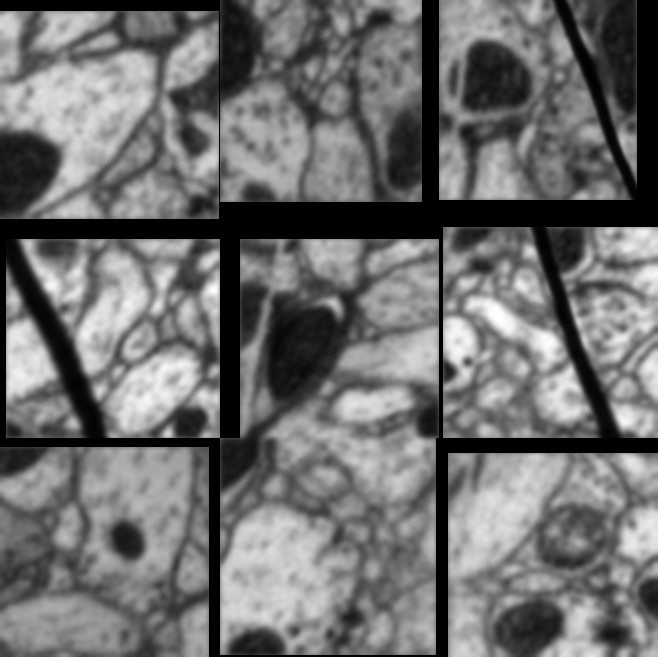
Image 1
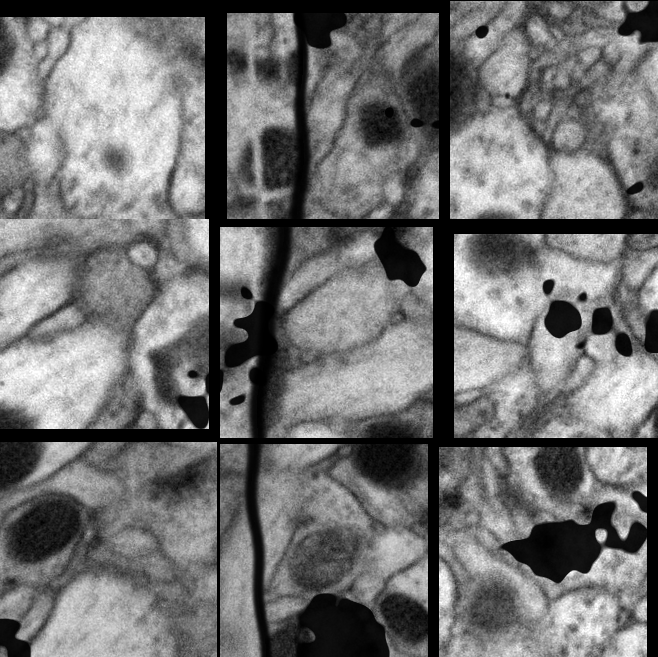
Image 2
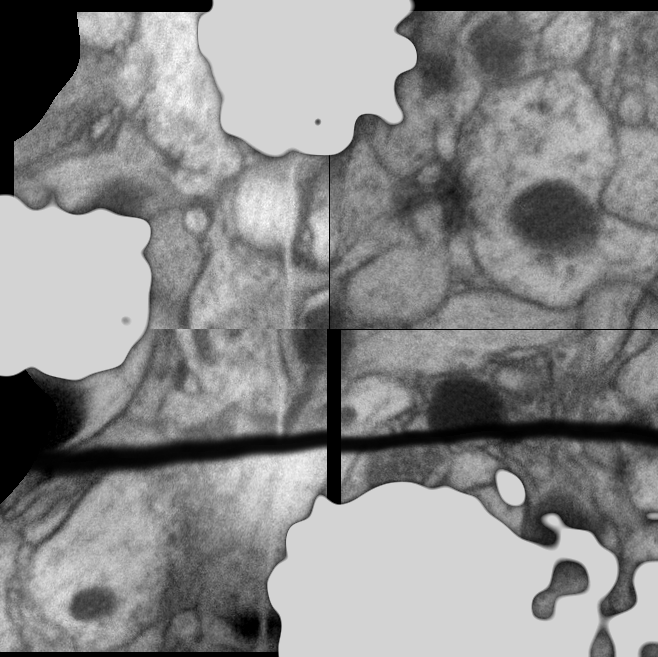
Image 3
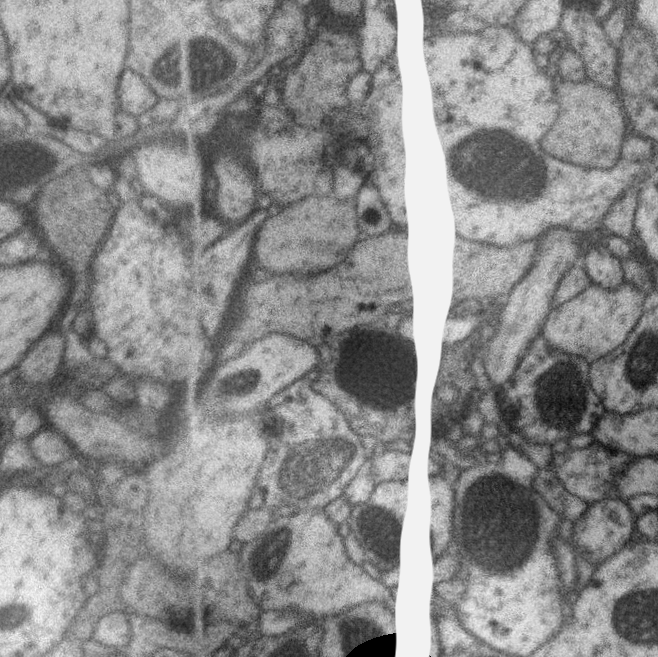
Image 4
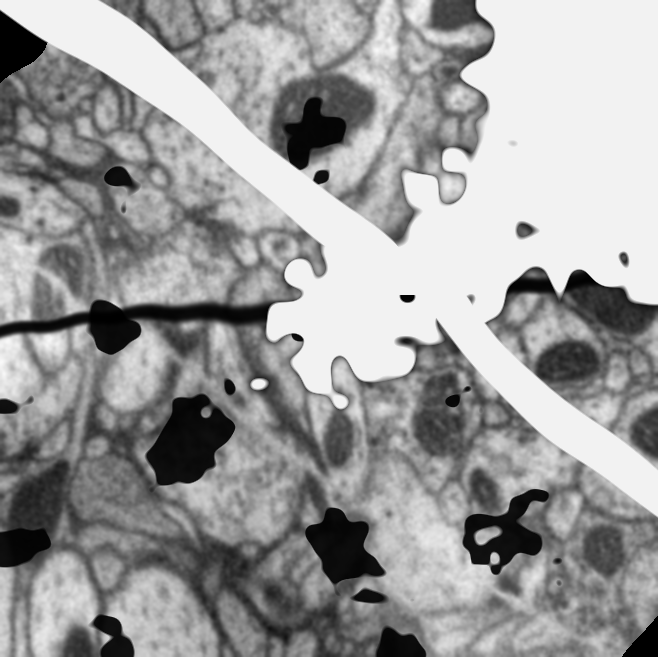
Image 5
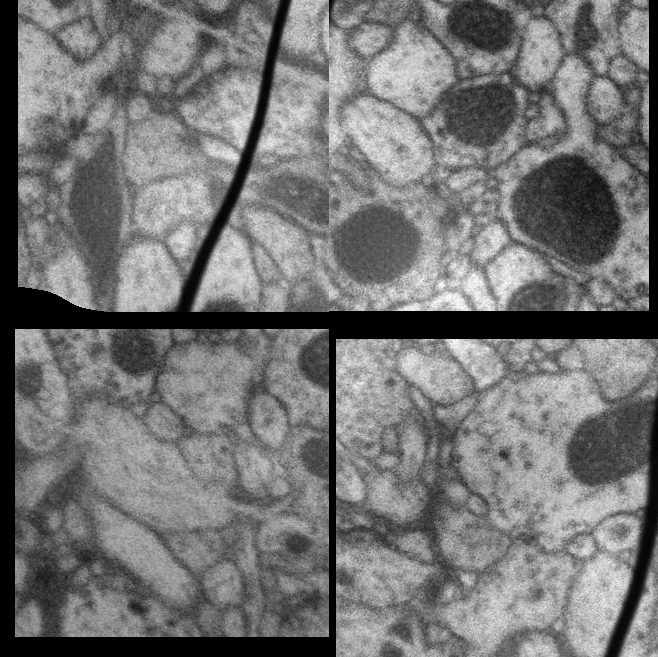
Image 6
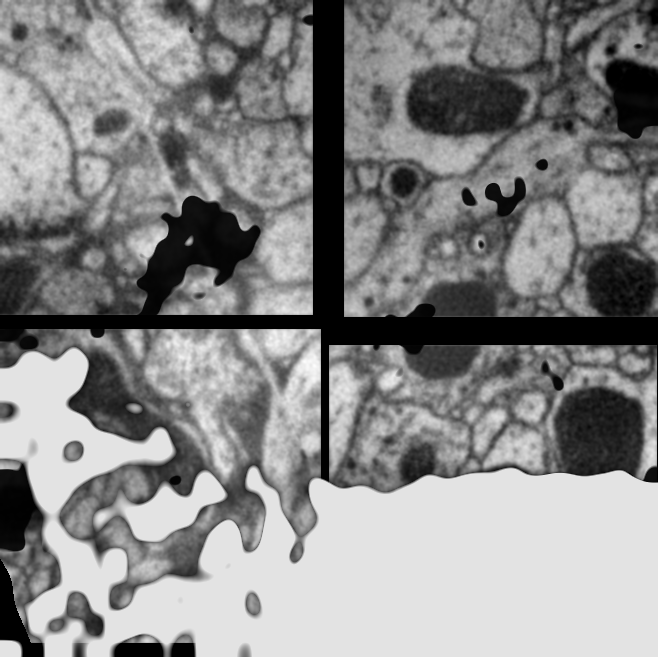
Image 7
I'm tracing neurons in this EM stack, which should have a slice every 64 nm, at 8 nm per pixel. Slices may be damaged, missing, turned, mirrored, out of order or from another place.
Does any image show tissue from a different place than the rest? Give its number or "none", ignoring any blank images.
none

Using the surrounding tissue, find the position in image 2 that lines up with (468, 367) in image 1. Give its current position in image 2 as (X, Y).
(446, 619)

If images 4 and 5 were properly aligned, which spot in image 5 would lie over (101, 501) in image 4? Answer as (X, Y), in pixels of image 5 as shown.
(363, 619)

